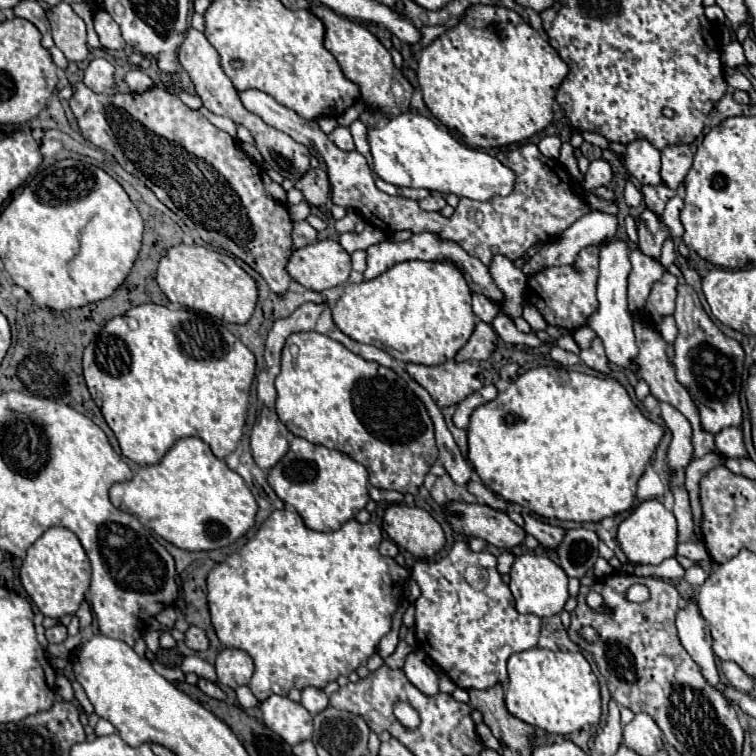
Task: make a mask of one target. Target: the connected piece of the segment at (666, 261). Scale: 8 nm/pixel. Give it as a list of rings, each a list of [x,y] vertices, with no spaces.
[[[667,239],[665,243],[663,243],[663,253],[661,253],[661,265],[665,267],[665,269],[669,269],[673,263],[675,263],[675,259],[677,259],[677,251],[675,251],[675,245],[673,245],[673,241],[671,239]]]

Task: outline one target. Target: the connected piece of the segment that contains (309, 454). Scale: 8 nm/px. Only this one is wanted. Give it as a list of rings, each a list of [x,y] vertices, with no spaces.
[[[293,437],[289,453],[269,471],[269,485],[279,499],[303,517],[305,525],[315,531],[337,531],[345,521],[353,519],[369,501],[367,469],[341,451],[329,451],[313,445],[303,437]]]

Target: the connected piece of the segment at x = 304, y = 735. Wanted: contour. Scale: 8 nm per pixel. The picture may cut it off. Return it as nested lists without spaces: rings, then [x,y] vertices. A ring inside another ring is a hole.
[[[271,695],[261,703],[261,713],[263,723],[289,745],[307,741],[313,735],[311,713],[301,703],[295,703],[289,697]]]

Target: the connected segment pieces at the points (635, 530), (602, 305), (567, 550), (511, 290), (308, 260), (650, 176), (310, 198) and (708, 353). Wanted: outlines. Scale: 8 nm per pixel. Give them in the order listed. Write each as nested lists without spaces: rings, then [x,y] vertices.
[[[659,499],[643,501],[621,525],[617,531],[617,541],[627,559],[635,565],[659,565],[663,559],[675,555],[677,547],[677,525],[675,515],[663,507]]]
[[[615,239],[601,247],[601,259],[599,259],[599,283],[597,283],[597,301],[599,309],[587,319],[587,327],[591,327],[597,337],[605,345],[605,353],[611,363],[617,367],[629,367],[635,371],[635,365],[631,359],[637,355],[635,345],[635,333],[633,333],[633,319],[627,309],[627,277],[631,271],[629,263],[629,249],[627,243]]]
[[[589,529],[565,531],[565,537],[555,553],[559,557],[559,565],[569,577],[581,579],[593,567],[593,563],[597,561],[597,543],[599,537]]]
[[[497,255],[493,263],[489,265],[489,273],[495,279],[497,287],[503,293],[503,303],[501,311],[507,313],[509,317],[519,317],[525,301],[525,287],[527,287],[527,277],[525,273],[513,265],[507,257]]]
[[[325,239],[293,251],[287,271],[305,289],[327,291],[349,279],[351,257],[337,241]]]
[[[639,139],[639,141],[633,141],[627,145],[625,167],[641,185],[659,185],[661,183],[659,151],[647,139]]]
[[[309,169],[307,175],[295,183],[295,187],[303,193],[305,201],[313,207],[325,205],[329,197],[329,179],[323,169]]]
[[[679,281],[677,285],[677,301],[673,317],[679,327],[679,335],[673,343],[675,349],[673,363],[677,369],[677,381],[689,391],[691,399],[695,401],[703,429],[707,429],[707,433],[717,435],[725,427],[741,427],[743,423],[743,411],[739,403],[741,373],[743,373],[741,345],[717,329],[717,325],[709,319],[709,315],[701,307],[697,293],[685,281]]]

